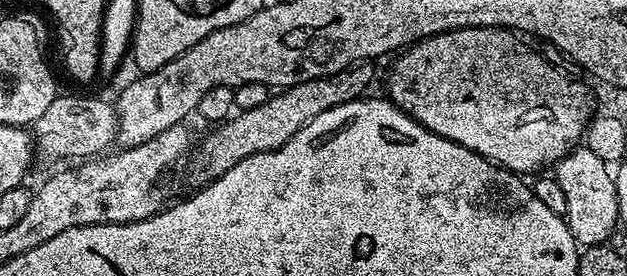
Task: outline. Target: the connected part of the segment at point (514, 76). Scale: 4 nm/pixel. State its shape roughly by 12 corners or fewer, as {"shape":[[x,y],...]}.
{"shape":[[503,27],[406,46],[388,98],[522,177],[582,142],[589,91]]}

